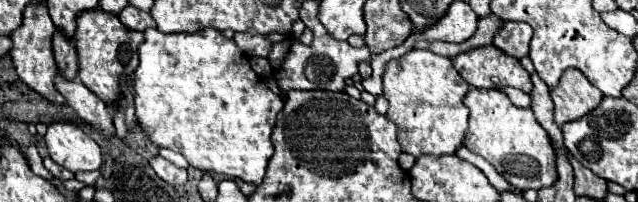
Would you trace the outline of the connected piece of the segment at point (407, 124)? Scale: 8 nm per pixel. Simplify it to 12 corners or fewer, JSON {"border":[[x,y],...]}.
{"border":[[411,50],[383,74],[403,152],[463,144],[469,84],[447,56]]}

